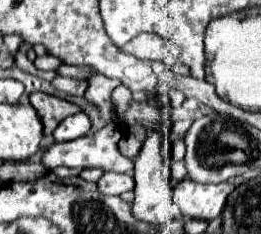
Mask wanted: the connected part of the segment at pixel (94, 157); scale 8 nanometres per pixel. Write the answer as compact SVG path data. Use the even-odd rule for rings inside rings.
M109 122L103 130L93 132L89 136L81 136L77 140L71 142L61 142L61 144L53 144L45 156L43 156L43 164L53 170L57 166L67 166L67 168L101 168L103 172L133 172L133 160L125 158L119 148L117 142L121 140L121 130L119 126L115 126L113 122Z

